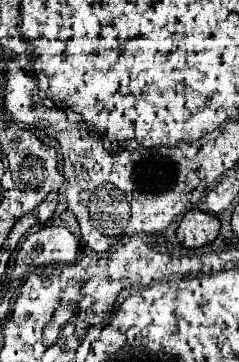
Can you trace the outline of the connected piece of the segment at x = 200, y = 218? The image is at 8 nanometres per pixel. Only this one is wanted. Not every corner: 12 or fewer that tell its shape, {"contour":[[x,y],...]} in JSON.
{"contour":[[189,211],[179,227],[183,247],[201,247],[219,235],[219,219]]}

